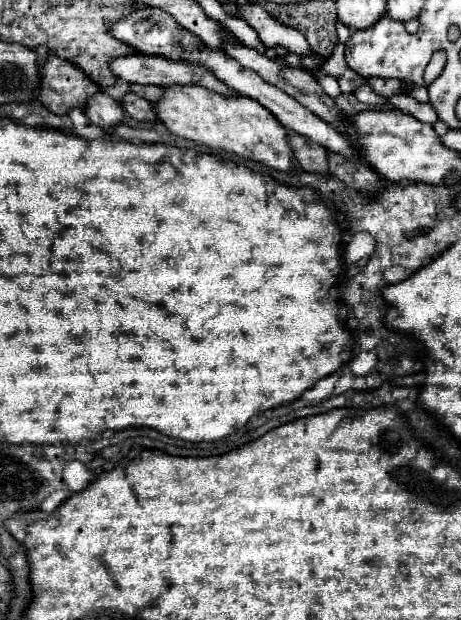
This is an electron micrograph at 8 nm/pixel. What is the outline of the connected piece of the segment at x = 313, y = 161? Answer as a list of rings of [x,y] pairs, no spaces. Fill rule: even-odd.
[[[289,131],[287,141],[293,149],[295,161],[299,163],[301,169],[311,171],[311,173],[327,173],[327,151],[325,147],[313,143],[311,139],[305,139],[303,135]]]

